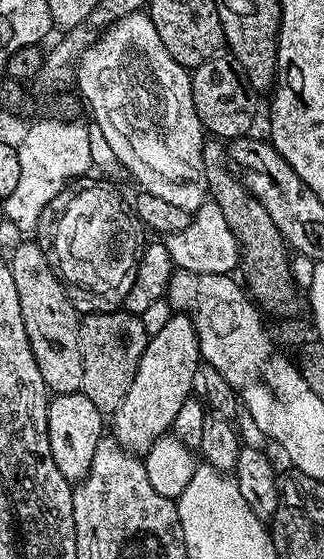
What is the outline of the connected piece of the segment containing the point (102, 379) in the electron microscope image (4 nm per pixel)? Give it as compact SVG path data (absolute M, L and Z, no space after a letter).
M125 309L81 316L80 353L84 361L81 392L103 413L113 413L120 409L136 377L148 338L148 330L142 322L139 316Z

